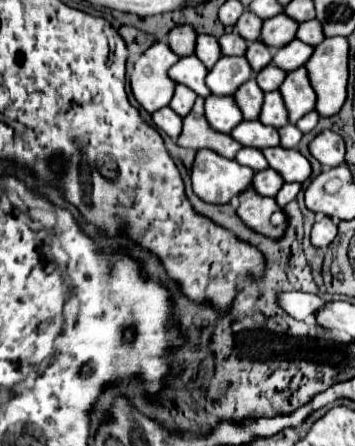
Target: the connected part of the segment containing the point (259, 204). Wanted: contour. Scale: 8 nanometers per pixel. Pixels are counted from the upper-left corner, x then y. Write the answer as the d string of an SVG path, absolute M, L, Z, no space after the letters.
M248 186L240 196L238 196L238 216L244 220L246 226L250 226L252 230L266 234L270 238L280 238L284 234L282 226L272 226L270 224L270 216L278 210L278 204L274 198L262 198L262 194L258 194L254 190L254 186Z

